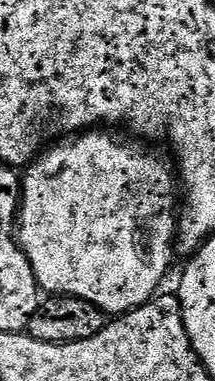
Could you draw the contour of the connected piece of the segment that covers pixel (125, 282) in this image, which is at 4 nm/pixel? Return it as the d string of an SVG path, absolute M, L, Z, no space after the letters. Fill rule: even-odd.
M84 130L78 134L68 135L66 138L59 138L54 141L46 150L40 151L39 155L26 165L25 171L21 176L21 199L17 205L17 239L23 246L23 252L26 253L29 258L35 276L39 280L40 289L47 294L62 294L64 296L80 296L96 304L99 308L102 308L104 312L108 314L122 314L125 312L132 312L134 308L139 308L142 304L146 304L148 300L152 299L160 291L159 283L167 276L167 271L171 268L171 259L174 258L175 252L177 253L177 204L175 208L175 195L180 195L181 188L177 183L177 172L171 164L163 156L158 156L155 152L146 152L143 148L138 148L135 144L126 144L123 140L118 140L115 136L110 136L110 131L107 130Z

